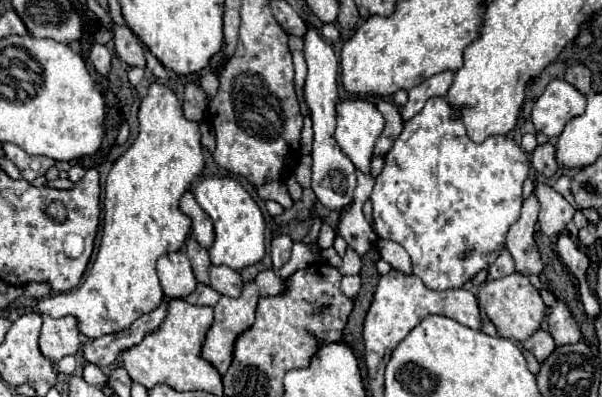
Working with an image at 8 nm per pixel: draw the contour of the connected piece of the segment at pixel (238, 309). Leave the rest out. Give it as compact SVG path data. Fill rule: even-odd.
M265 269L251 283L247 283L243 287L239 297L235 297L235 299L233 297L221 297L219 303L213 307L215 309L215 319L213 319L213 325L209 327L207 335L205 335L205 341L203 341L203 347L201 347L201 357L205 361L209 361L223 375L229 369L229 363L233 359L233 345L235 345L237 335L241 335L245 329L249 329L255 321L255 307L257 307L259 297L277 295L277 293L283 293L283 289L285 289L283 279L279 279L271 269Z

